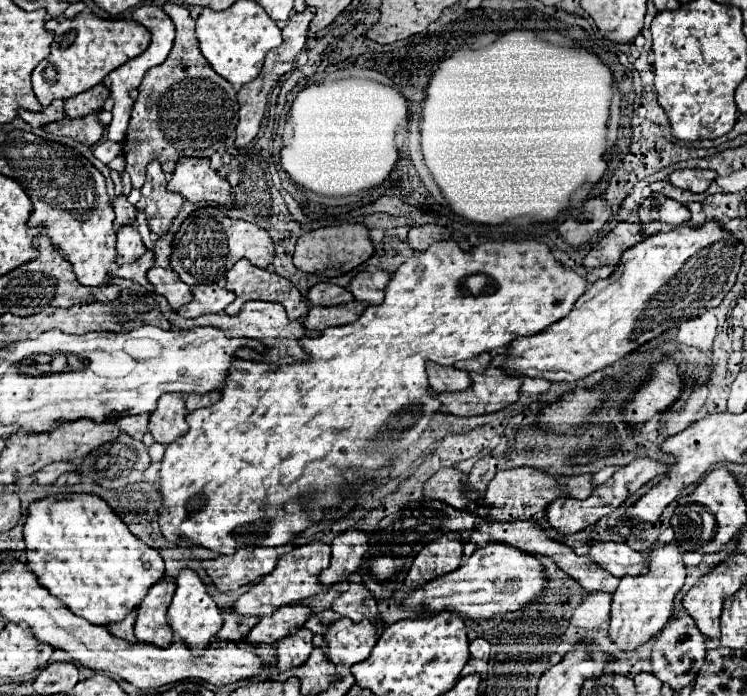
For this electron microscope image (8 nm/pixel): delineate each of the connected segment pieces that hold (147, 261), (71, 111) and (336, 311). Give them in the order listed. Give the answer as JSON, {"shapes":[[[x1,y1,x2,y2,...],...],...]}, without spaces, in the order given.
{"shapes":[[[147,251,141,259,137,259,135,263,129,263,129,265,121,265,121,267,115,267,111,271,113,277,123,277,123,279,131,279,139,285,143,285,147,291,153,291,153,285,147,281,147,271,155,265,155,257,151,251]],[[99,83,97,87,67,99,65,101,65,115,69,119,79,119,79,117,85,117,91,113,99,113,107,97,109,97,109,89,103,83]],[[351,301,351,303,335,305,335,307,311,307,309,315,305,319,305,327,311,331,325,331,329,327,353,323,359,319,359,315,365,309,367,309,367,305,359,303,359,301]]]}

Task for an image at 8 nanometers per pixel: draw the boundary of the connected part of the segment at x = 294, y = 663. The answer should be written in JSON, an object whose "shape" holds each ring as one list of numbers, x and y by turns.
{"shape":[[301,627,297,633,277,641,277,667,279,671,287,671,293,667,299,667,309,659,313,645,311,645,313,633,305,627]]}

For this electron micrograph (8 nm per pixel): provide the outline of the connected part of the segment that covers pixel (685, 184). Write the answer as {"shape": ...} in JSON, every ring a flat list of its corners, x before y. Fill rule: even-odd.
{"shape":[[679,169,669,175,669,181,679,189,689,189,693,193,703,193,709,189,711,181,717,177,715,171,707,169]]}

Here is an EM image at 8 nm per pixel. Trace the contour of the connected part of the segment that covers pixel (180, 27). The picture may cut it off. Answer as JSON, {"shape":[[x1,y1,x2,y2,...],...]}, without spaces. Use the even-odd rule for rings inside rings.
{"shape":[[167,3,163,11,173,19,177,37,173,51,169,53,169,59,161,63,161,67,153,67,149,75,139,85,139,97,133,103,131,109,131,119,129,119,129,129,127,137,123,141,123,157,127,161,125,171,131,175,133,187,141,189,145,183,145,171,151,161,159,161,165,173,173,173,177,159,181,157,211,157,223,141,235,131,237,127,237,93,229,81,225,81,221,75,217,75,205,59,201,59,201,51,197,51,197,39,195,39,195,21,189,15,189,9,185,5,177,3]]}

